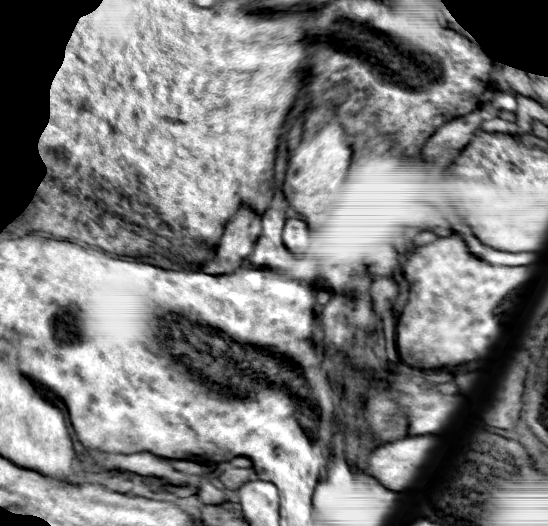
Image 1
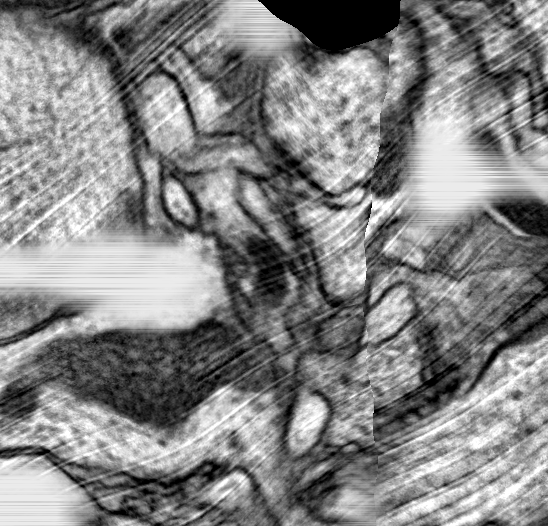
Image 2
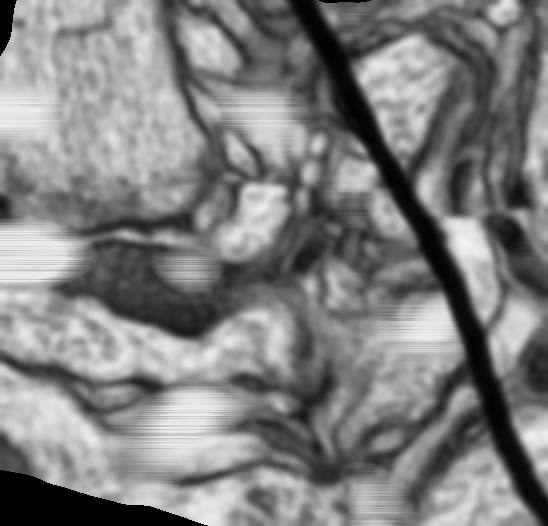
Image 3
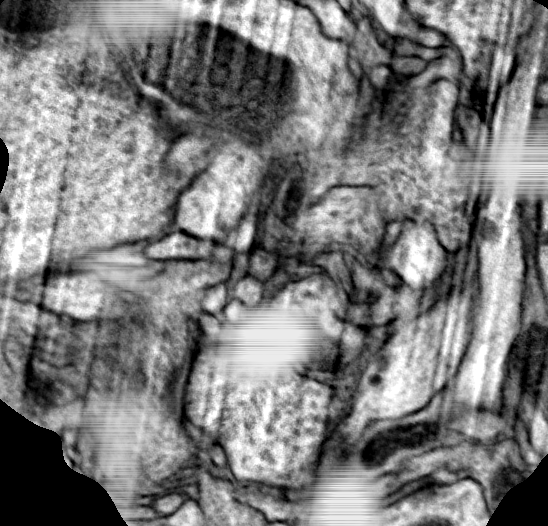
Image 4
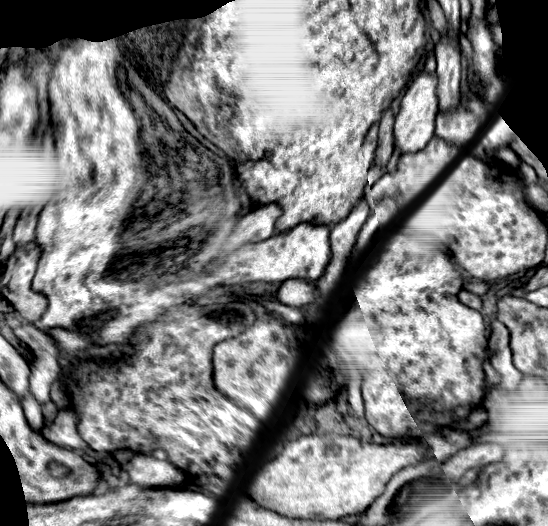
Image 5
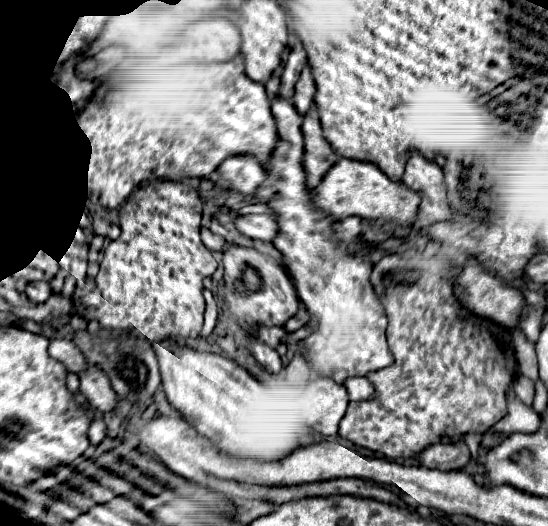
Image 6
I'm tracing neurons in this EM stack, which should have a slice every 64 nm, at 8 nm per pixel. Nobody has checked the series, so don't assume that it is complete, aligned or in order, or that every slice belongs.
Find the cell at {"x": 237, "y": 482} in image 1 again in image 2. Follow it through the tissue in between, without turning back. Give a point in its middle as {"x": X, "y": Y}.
{"x": 187, "y": 488}

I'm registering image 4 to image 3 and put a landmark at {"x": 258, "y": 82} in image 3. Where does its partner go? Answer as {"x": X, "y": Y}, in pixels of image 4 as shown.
{"x": 151, "y": 309}

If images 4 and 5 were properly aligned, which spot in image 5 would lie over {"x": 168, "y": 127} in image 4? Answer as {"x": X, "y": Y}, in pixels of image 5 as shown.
{"x": 254, "y": 196}

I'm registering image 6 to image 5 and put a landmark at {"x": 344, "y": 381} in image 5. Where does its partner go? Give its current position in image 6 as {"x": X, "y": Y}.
{"x": 214, "y": 299}

